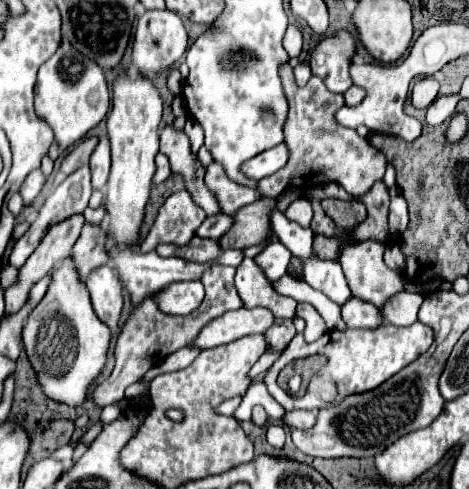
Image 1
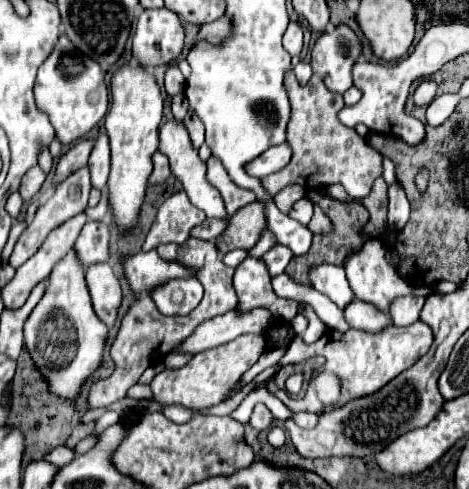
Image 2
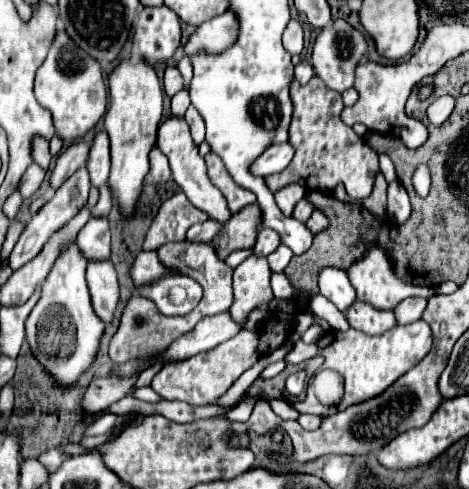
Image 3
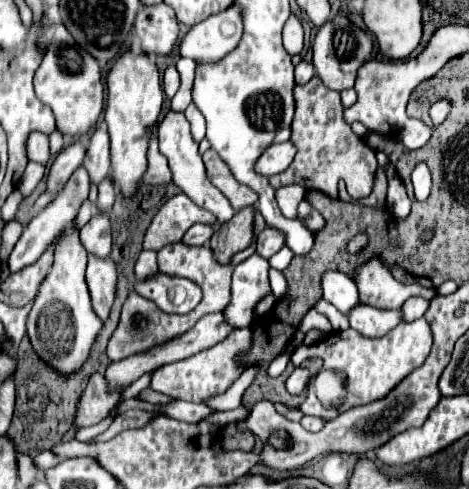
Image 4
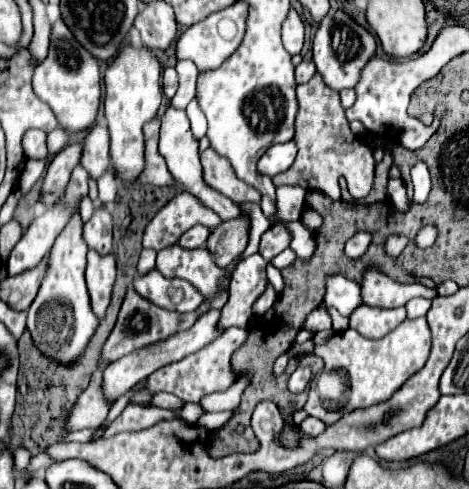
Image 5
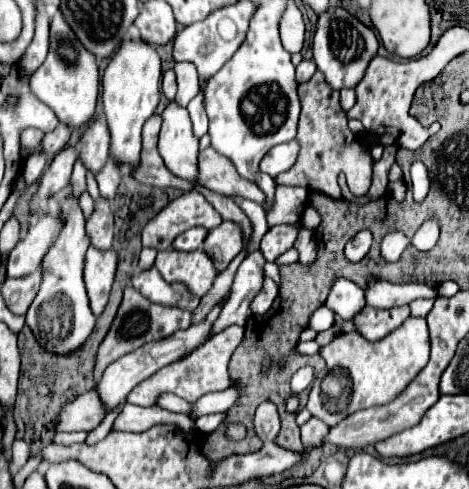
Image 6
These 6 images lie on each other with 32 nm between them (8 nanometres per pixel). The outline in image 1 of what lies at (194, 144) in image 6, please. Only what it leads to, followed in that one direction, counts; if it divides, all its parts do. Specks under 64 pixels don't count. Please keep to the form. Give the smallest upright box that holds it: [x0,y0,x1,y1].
[160,124,222,216]

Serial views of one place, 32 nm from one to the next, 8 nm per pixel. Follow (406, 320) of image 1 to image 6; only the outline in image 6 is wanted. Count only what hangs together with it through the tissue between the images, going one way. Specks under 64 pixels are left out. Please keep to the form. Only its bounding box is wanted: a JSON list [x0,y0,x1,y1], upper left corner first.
[410,300,434,316]

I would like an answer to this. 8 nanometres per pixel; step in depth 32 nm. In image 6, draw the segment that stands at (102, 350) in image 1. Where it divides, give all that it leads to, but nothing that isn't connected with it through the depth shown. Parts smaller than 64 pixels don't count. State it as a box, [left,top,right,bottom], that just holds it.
[26,198,96,354]

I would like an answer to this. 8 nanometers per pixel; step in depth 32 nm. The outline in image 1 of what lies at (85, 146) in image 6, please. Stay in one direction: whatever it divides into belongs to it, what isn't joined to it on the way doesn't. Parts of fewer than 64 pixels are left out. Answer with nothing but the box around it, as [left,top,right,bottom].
[90,136,110,190]

